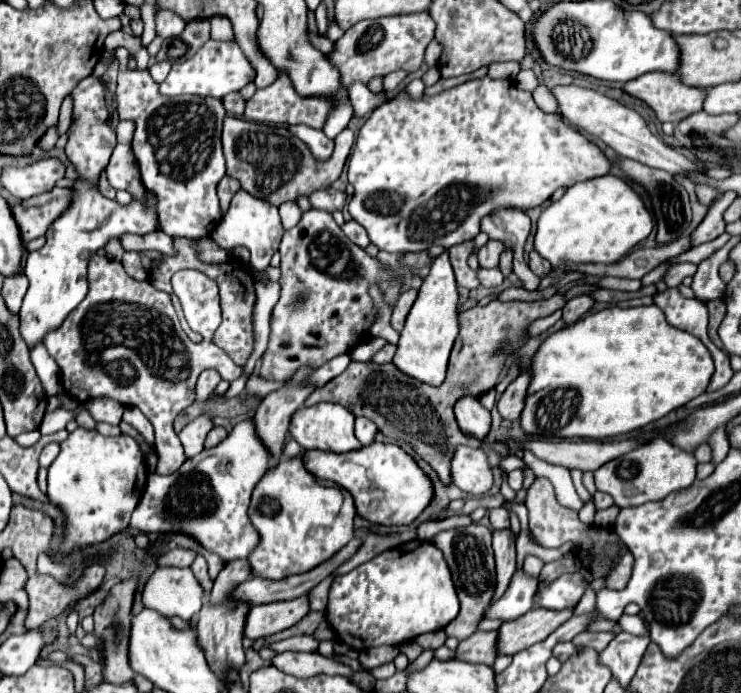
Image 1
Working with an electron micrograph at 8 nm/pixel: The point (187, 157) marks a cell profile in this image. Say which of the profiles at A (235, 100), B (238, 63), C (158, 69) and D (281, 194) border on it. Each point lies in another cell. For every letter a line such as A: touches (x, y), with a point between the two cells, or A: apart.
A: touches (224, 106)
B: touches (186, 94)
C: touches (152, 76)
D: touches (221, 145)

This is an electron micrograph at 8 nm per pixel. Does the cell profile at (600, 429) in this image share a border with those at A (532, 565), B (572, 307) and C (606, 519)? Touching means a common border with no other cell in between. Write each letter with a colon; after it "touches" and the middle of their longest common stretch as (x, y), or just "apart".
A: apart
B: touches (577, 321)
C: apart

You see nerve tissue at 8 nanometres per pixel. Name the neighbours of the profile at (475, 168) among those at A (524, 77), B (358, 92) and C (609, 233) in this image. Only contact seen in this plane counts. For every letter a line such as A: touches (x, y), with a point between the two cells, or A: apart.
A: touches (521, 88)
B: touches (377, 107)
C: touches (587, 180)

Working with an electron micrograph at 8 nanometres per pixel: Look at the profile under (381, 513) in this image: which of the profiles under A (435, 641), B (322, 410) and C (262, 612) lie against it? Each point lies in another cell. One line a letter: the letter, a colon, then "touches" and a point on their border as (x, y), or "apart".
A: apart
B: touches (333, 451)
C: apart

